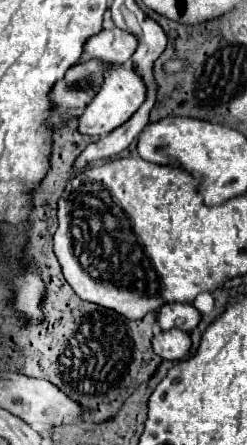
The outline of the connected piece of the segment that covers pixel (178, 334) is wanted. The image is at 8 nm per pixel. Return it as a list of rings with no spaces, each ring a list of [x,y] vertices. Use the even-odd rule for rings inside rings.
[[[180,329],[162,331],[162,333],[154,335],[152,347],[154,347],[154,353],[160,355],[162,359],[180,361],[190,351],[190,337],[188,337],[188,333],[184,333]]]

